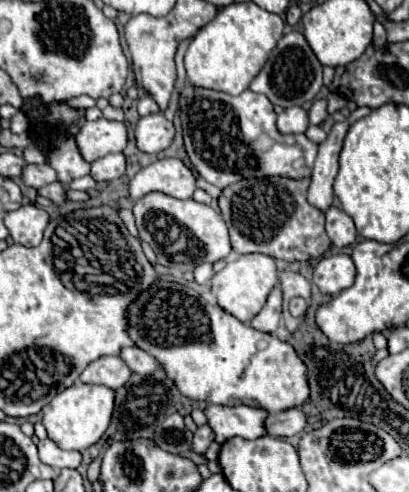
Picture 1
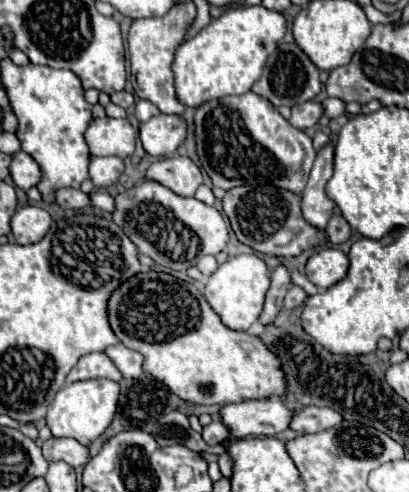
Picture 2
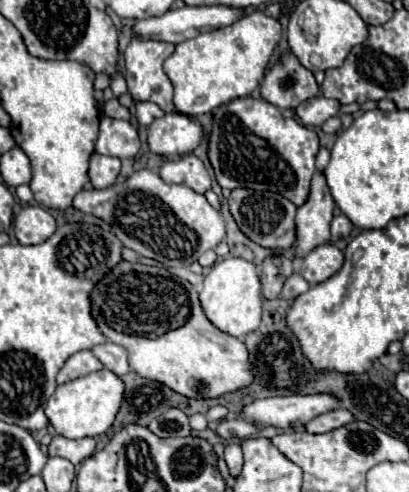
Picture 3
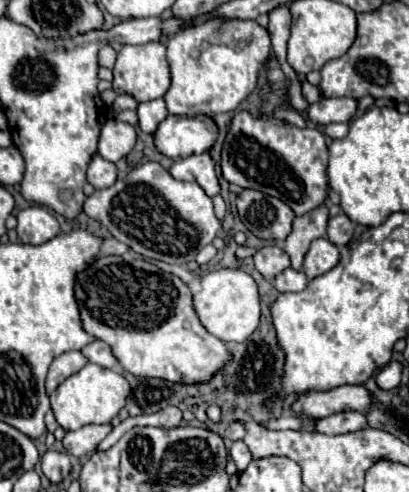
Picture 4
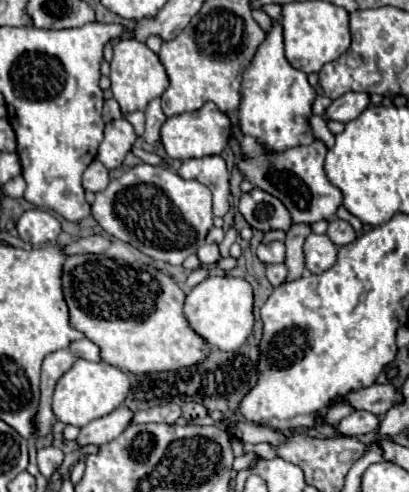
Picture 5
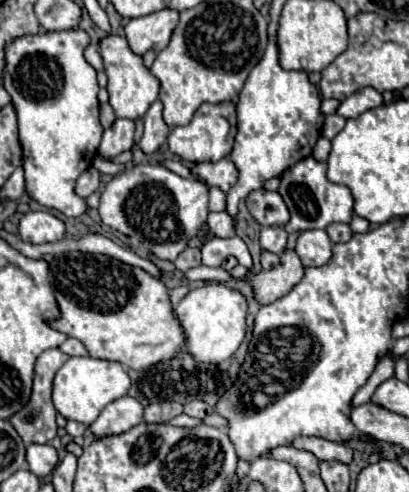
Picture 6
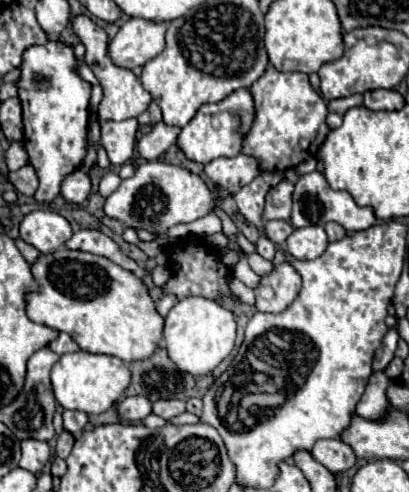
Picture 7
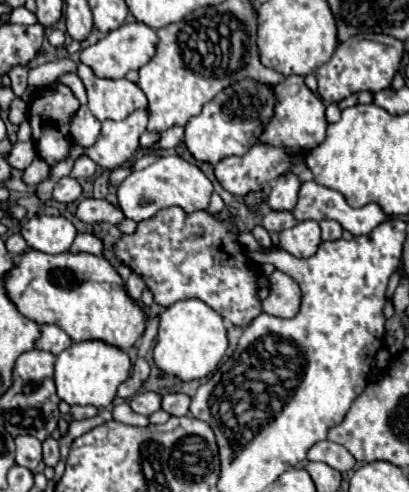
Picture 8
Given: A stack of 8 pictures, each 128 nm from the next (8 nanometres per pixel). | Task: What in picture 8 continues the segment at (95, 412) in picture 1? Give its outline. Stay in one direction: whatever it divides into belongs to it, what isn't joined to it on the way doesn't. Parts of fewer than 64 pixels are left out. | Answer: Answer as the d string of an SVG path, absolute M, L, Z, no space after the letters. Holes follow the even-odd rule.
M84 340L84 342L72 342L70 348L60 352L56 356L56 368L54 368L54 382L58 388L60 400L74 404L92 404L96 408L106 408L116 398L116 388L122 384L132 370L132 362L124 350L118 346L112 346L102 340Z

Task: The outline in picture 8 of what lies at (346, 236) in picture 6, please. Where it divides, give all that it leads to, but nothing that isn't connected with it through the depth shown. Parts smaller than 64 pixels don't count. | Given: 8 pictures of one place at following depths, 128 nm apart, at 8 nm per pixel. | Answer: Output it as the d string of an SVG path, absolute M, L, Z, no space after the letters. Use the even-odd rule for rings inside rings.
M322 220L322 240L338 240L342 238L342 226L336 220Z

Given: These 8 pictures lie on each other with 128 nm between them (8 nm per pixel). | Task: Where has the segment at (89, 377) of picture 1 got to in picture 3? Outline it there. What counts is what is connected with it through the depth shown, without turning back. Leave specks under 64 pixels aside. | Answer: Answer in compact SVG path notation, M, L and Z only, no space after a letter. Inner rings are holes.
M90 350L76 352L76 354L72 354L72 356L66 360L66 364L60 368L60 372L58 372L58 376L56 376L56 384L66 384L68 380L74 380L74 378L78 378L78 376L86 376L88 372L96 372L96 370L100 370L100 368L104 368L104 366L100 364L100 360L96 360L96 358L92 356Z

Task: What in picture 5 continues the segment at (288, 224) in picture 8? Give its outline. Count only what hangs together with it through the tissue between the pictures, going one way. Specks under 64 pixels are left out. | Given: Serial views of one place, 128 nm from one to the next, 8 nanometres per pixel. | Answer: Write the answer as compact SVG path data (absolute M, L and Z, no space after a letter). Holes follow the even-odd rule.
M268 242L268 244L260 244L258 246L258 258L264 262L264 264L278 264L284 260L284 242Z

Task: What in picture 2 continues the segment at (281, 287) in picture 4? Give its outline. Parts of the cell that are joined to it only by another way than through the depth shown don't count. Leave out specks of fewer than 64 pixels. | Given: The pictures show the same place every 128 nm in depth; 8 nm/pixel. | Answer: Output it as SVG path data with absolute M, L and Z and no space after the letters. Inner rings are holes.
M292 284L290 290L288 290L288 294L286 294L286 298L284 298L284 308L296 308L296 306L302 306L304 300L306 300L306 296L308 296L308 294L304 292L304 288Z

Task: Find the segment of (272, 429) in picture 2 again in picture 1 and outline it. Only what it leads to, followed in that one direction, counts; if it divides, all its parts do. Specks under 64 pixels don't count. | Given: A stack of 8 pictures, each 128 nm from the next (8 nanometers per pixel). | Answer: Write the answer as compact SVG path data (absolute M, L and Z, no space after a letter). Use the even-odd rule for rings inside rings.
M208 406L206 410L208 426L216 434L216 442L226 442L234 436L240 438L260 438L266 434L268 412L254 406Z

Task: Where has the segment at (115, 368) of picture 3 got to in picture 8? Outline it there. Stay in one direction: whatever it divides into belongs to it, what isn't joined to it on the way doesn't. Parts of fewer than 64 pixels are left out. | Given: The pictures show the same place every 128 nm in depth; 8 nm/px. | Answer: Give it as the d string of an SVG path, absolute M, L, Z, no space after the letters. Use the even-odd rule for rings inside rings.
M54 324L40 326L40 336L36 340L36 348L52 352L54 356L58 356L64 348L68 348L68 344L72 344L70 336L64 330L60 330L58 326L54 326Z

